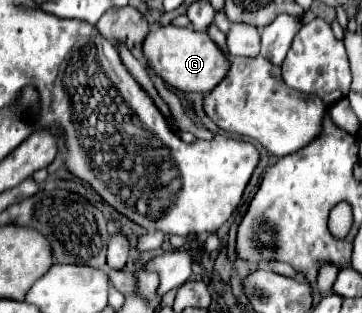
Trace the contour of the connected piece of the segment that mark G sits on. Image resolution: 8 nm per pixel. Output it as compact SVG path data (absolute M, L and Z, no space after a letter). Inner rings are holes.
M176 25L158 27L150 31L144 41L144 57L150 61L150 67L164 79L164 83L182 89L182 91L200 91L210 93L222 77L230 71L230 61L222 47L218 47L208 33L198 33L190 27L180 29Z

